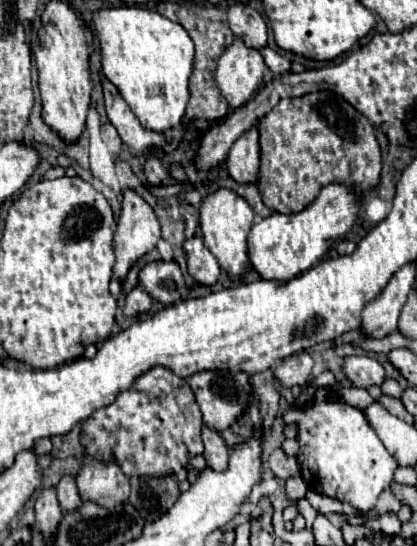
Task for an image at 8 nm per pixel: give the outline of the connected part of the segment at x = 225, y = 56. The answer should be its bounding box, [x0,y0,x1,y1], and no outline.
[216,39,266,109]

